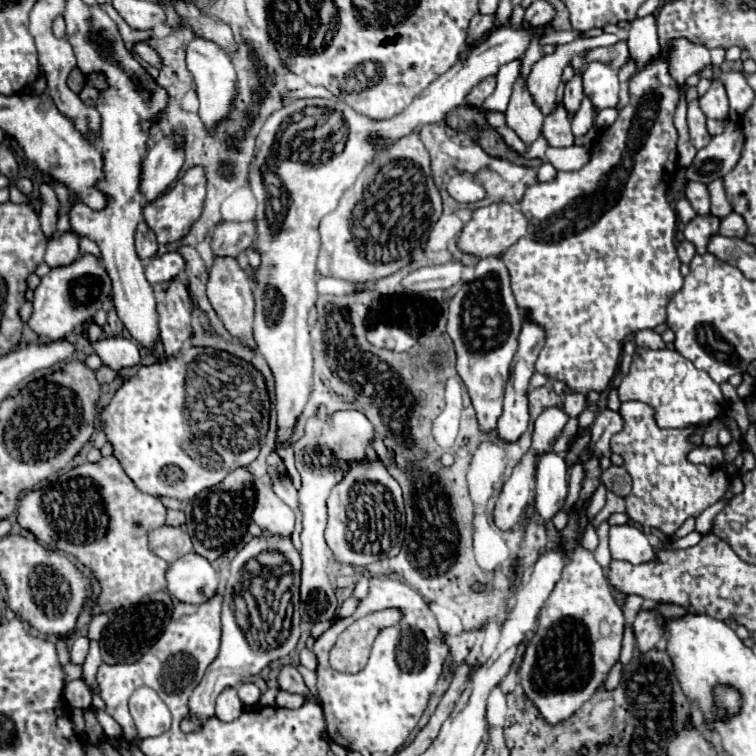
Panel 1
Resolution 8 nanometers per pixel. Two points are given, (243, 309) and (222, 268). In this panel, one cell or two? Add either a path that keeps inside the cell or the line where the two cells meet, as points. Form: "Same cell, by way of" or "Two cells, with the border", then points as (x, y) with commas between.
Same cell, by way of (231, 289)

